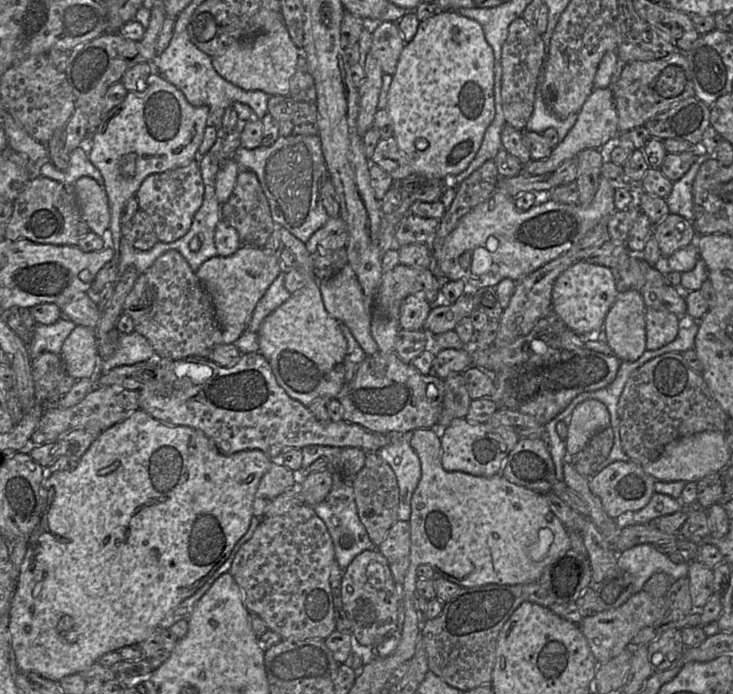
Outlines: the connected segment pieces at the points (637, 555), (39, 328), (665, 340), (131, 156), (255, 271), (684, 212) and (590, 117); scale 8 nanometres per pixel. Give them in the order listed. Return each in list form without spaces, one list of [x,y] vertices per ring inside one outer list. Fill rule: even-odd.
[[[639,544],[618,554],[617,567],[632,577],[633,593],[643,589],[646,581],[655,573],[667,574],[671,581],[687,578],[688,561],[672,563],[668,555],[657,551],[652,544]]]
[[[64,316],[51,325],[36,324],[29,346],[31,360],[36,359],[43,352],[59,355],[64,341],[76,326],[73,321]]]
[[[646,307],[645,323],[646,350],[656,350],[669,344],[679,330],[678,317],[668,311]]]
[[[159,72],[150,74],[144,91],[128,91],[125,99],[111,109],[91,135],[91,163],[100,171],[104,180],[104,189],[108,195],[111,221],[102,236],[105,247],[118,251],[122,237],[121,215],[125,203],[135,196],[144,179],[154,173],[175,169],[197,159],[198,148],[203,141],[207,127],[209,107],[191,105],[185,95],[175,85],[167,81]]]
[[[241,246],[230,256],[217,255],[206,260],[195,271],[212,300],[223,344],[233,344],[243,334],[258,301],[282,270],[277,253],[259,247]]]
[[[700,153],[688,171],[678,180],[672,183],[670,194],[665,198],[669,213],[682,216],[693,224],[693,195],[692,185],[700,165],[710,156],[706,153]]]
[[[610,88],[593,89],[578,113],[577,120],[563,140],[552,150],[546,159],[534,161],[523,165],[522,171],[531,175],[552,173],[562,162],[577,156],[584,149],[600,149],[605,144],[616,141],[618,131],[618,116]]]

